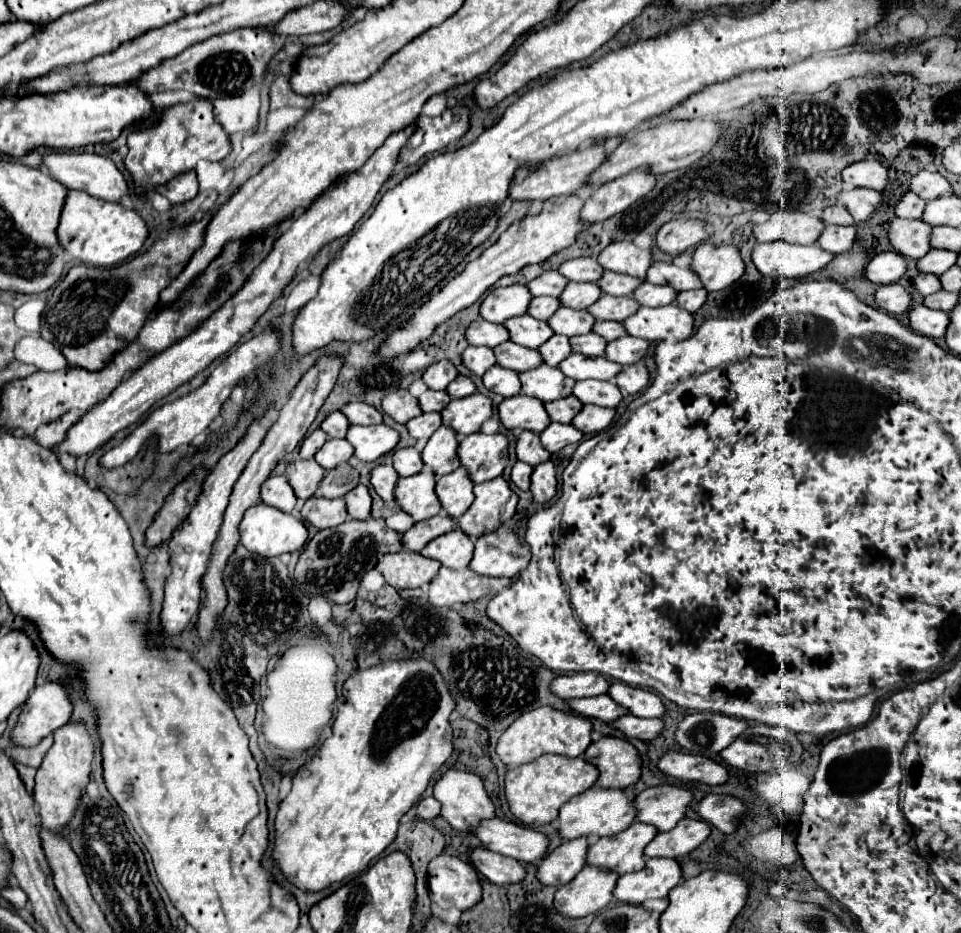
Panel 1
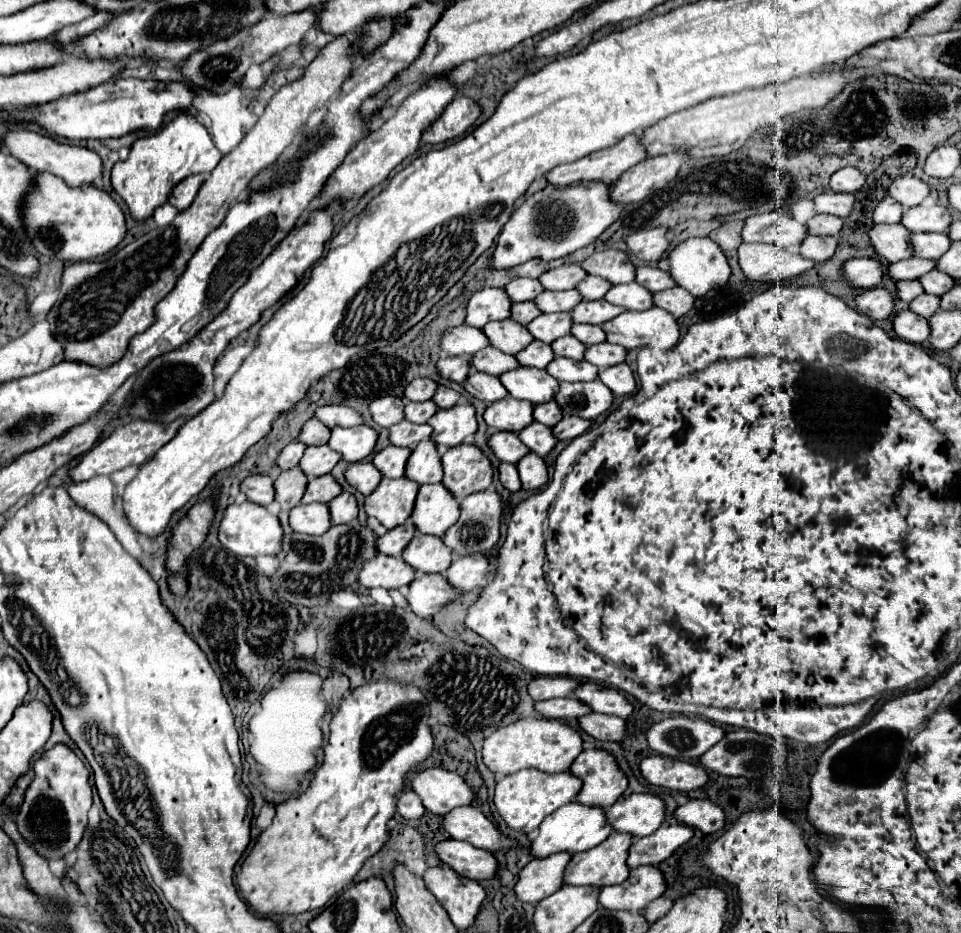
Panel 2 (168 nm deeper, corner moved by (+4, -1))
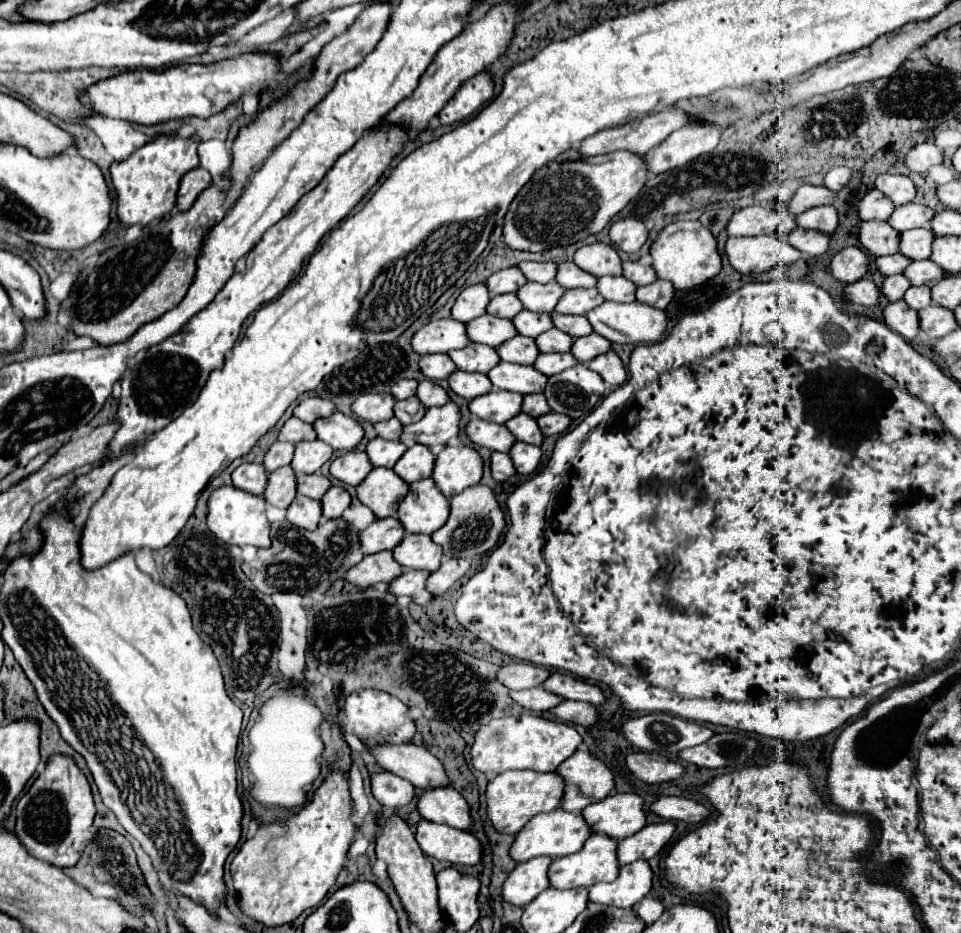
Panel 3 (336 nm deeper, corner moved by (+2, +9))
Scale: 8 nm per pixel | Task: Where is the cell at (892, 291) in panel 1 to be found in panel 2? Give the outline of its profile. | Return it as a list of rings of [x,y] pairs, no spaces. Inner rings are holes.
[[[888,288],[864,290],[856,298],[856,304],[858,304],[860,312],[870,316],[872,320],[884,320],[884,318],[888,318],[892,314],[892,310],[894,310],[894,302],[896,302],[896,296]]]

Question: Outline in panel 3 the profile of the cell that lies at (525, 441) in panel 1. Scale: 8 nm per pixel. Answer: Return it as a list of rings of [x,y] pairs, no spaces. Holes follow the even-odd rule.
[[[472,418],[466,424],[466,434],[474,444],[484,446],[488,450],[508,452],[510,446],[514,444],[514,436],[506,430],[504,424],[486,422],[486,420],[480,420],[480,418]]]

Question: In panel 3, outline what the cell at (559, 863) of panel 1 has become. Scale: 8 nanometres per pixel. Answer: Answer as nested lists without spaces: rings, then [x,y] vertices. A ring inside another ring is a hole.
[[[534,858],[518,864],[502,884],[504,902],[524,908],[548,888],[548,866],[552,858]]]

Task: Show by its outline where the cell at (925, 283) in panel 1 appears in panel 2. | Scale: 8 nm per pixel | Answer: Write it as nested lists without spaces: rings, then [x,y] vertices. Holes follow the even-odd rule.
[[[906,280],[906,282],[896,282],[898,288],[898,298],[904,302],[912,302],[916,296],[920,296],[924,292],[924,288],[920,288],[918,280]]]

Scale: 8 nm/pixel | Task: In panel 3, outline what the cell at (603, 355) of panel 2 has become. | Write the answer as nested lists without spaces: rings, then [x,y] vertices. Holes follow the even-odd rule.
[[[588,334],[588,336],[582,336],[582,338],[576,338],[572,342],[572,350],[570,354],[580,362],[580,364],[586,364],[590,362],[592,358],[596,358],[598,354],[604,354],[610,350],[610,342],[598,334]]]

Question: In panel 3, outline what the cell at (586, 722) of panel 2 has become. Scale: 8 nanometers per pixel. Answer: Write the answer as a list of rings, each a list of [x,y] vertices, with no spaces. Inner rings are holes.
[[[562,700],[562,704],[550,708],[548,712],[566,724],[582,724],[582,726],[590,726],[598,718],[598,712],[592,704],[572,700]]]

